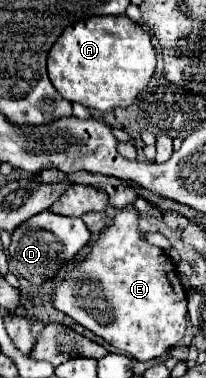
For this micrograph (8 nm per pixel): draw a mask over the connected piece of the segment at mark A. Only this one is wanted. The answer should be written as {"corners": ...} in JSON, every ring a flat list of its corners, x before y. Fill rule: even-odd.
{"corners":[[93,16,73,24,59,36,49,52,47,70,55,90,59,90,59,94,69,102,79,102,87,108,95,108,101,112,115,110,117,106,127,108,135,102,135,98,149,84,155,72,155,48,147,30,131,22,127,16]]}

